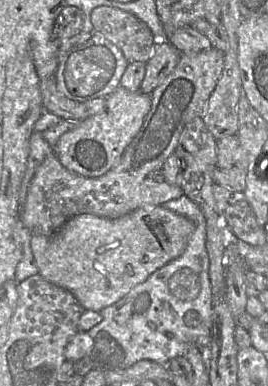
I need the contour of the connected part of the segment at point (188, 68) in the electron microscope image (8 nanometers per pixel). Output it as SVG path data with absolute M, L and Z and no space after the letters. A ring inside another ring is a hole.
M209 48L195 53L182 53L171 73L150 93L151 107L143 124L126 147L119 162L100 177L84 177L65 168L56 152L48 155L35 172L27 193L25 206L20 212L23 225L32 235L50 236L57 232L70 218L80 214L93 214L102 218L115 219L143 206L161 206L164 202L180 198L182 188L152 178L152 171L161 169L164 161L178 144L185 127L195 117L203 117L206 104L222 73L225 52Z

